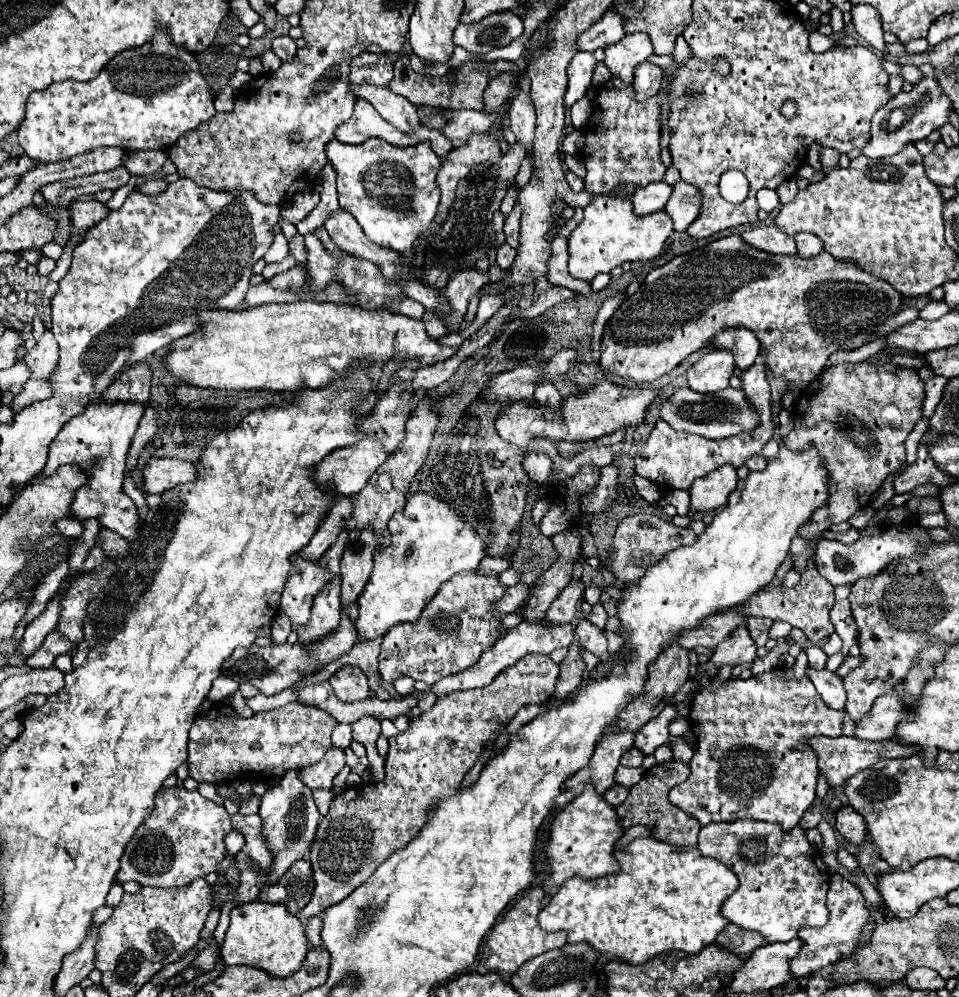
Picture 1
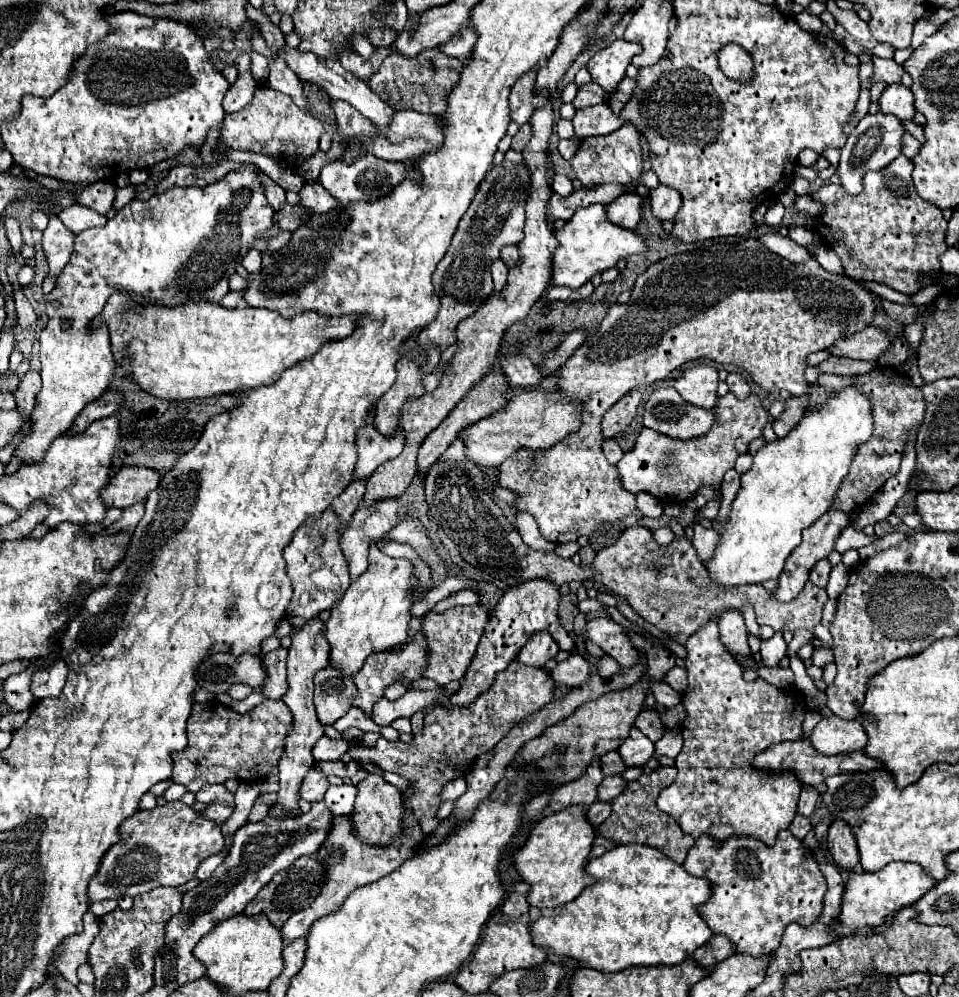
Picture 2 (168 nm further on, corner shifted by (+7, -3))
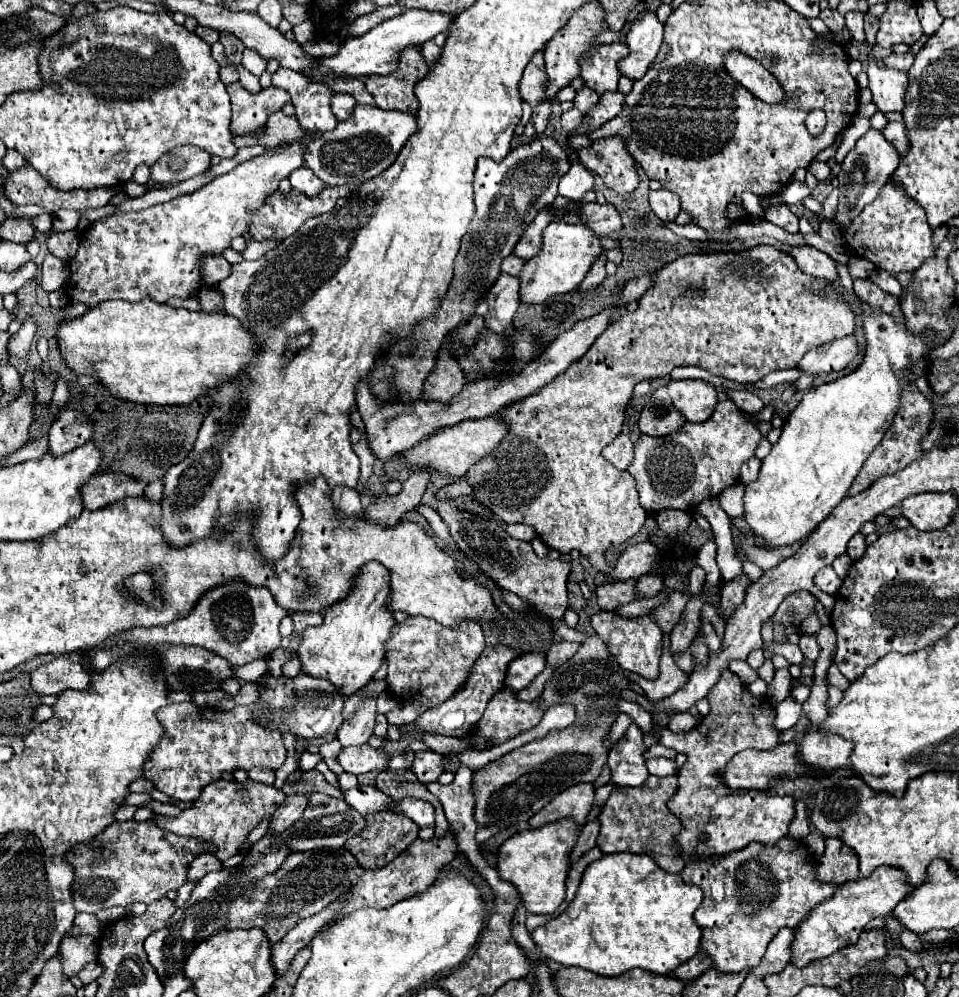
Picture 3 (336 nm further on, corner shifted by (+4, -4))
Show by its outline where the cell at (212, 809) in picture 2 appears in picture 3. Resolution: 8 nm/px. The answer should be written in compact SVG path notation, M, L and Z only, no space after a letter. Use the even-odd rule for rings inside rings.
M218 779L202 789L200 799L192 803L190 809L184 809L178 817L172 815L154 815L152 821L162 827L164 831L176 833L180 837L196 837L204 843L210 843L210 853L218 857L220 861L240 853L248 833L260 825L260 821L270 819L274 811L280 807L282 799L286 799L282 789L276 789L274 785L260 785L248 779L248 783L238 781L224 781Z

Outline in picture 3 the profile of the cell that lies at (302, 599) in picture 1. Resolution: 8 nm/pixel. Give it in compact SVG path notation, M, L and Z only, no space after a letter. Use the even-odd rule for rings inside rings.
M334 487L332 493L332 501L334 507L338 507L342 513L346 515L356 515L362 511L362 501L360 501L360 493L356 489L348 489L348 487Z

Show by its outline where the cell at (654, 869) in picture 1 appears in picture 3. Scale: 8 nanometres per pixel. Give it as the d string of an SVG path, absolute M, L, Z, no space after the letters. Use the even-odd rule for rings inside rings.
M612 853L600 857L598 861L592 861L586 867L576 899L570 903L568 911L548 921L544 927L534 929L532 939L546 959L556 961L564 967L578 965L582 969L590 969L592 973L606 977L618 977L636 967L656 975L668 975L686 959L698 953L702 931L692 919L692 915L700 903L700 887L686 885L680 875L670 875L662 871L648 855Z

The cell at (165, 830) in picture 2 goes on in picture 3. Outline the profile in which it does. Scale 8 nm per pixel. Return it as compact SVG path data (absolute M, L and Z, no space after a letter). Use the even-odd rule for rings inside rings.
M124 821L112 823L102 833L102 849L94 851L92 845L76 845L66 857L74 867L74 907L76 911L96 913L106 907L128 907L136 901L146 905L164 897L168 891L178 891L186 881L186 871L194 857L206 853L208 845L198 839L178 837L162 831L152 821Z

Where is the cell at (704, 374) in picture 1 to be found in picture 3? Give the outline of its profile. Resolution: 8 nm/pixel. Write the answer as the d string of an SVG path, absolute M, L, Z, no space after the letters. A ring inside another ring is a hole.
M684 379L684 381L670 381L668 393L672 397L674 407L684 415L690 423L702 423L706 421L718 399L716 389L700 379Z

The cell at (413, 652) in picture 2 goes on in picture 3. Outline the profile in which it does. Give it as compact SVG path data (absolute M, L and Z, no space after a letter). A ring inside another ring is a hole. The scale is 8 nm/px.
M364 699L362 709L358 709L352 719L344 721L338 729L338 741L342 747L362 745L368 743L374 731L374 717L376 717L376 699Z

